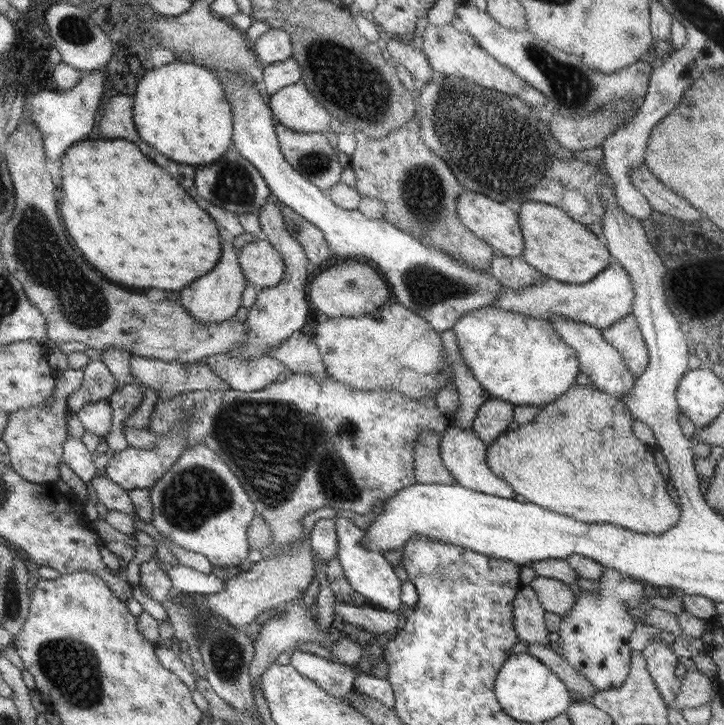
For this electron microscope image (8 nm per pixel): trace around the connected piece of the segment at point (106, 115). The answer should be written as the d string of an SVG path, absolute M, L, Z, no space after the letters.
M114 96L112 100L108 100L102 113L102 120L98 124L98 130L108 140L124 138L124 140L134 142L152 160L158 152L140 140L136 126L134 126L132 100L134 99L128 96Z

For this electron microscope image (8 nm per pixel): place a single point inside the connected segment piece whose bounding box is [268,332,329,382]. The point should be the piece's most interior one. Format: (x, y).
(300, 354)

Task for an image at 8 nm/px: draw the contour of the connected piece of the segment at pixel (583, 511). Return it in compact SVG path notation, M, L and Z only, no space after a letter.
M575 383L555 402L546 404L537 419L516 430L506 430L488 445L486 463L515 493L546 510L580 522L610 523L640 534L662 534L678 522L681 507L666 491L666 479L656 464L652 446L634 435L634 421L621 399Z

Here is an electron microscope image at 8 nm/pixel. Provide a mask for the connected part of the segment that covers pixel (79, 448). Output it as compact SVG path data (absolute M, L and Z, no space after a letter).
M69 431L63 446L63 461L87 484L101 473L101 463L95 455L86 448L81 438L70 436Z

